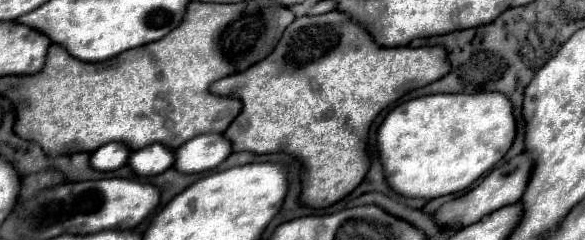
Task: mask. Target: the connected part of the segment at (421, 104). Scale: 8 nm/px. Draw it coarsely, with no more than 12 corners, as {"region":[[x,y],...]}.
{"region":[[498,93],[424,95],[376,131],[390,189],[468,189],[510,149]]}

